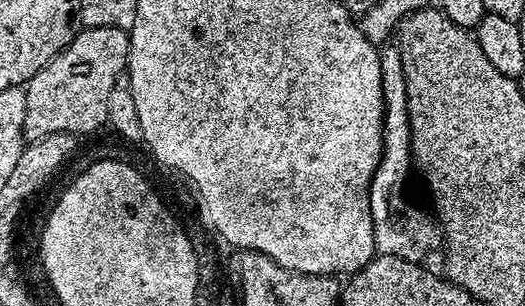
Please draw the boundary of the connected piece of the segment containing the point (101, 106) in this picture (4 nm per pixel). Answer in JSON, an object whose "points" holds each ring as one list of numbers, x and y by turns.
{"points":[[84,28,73,37,72,43,58,56,54,56,35,76,26,83,26,116,24,137,28,142,44,138,48,134,92,134,108,120,110,88,125,73,128,65,129,31,122,28]]}

